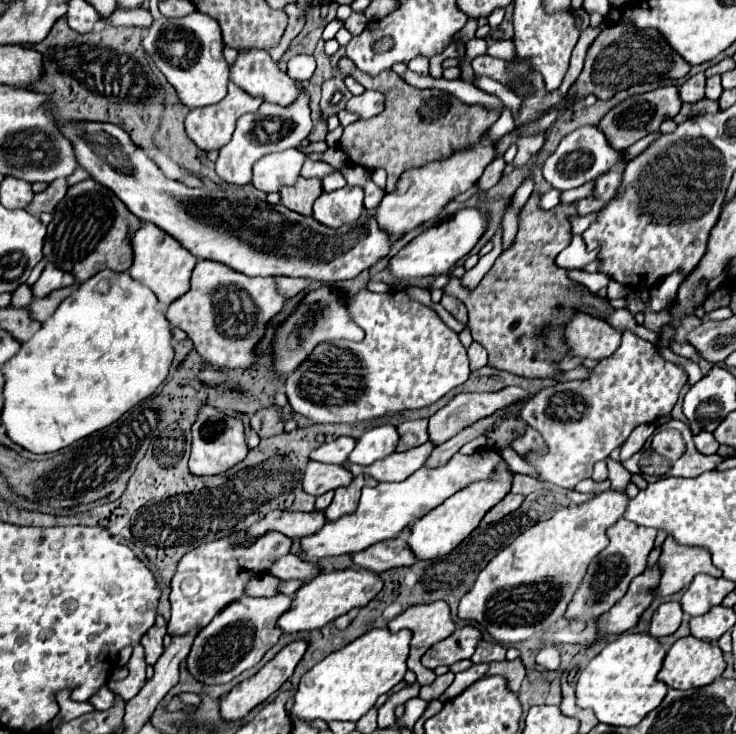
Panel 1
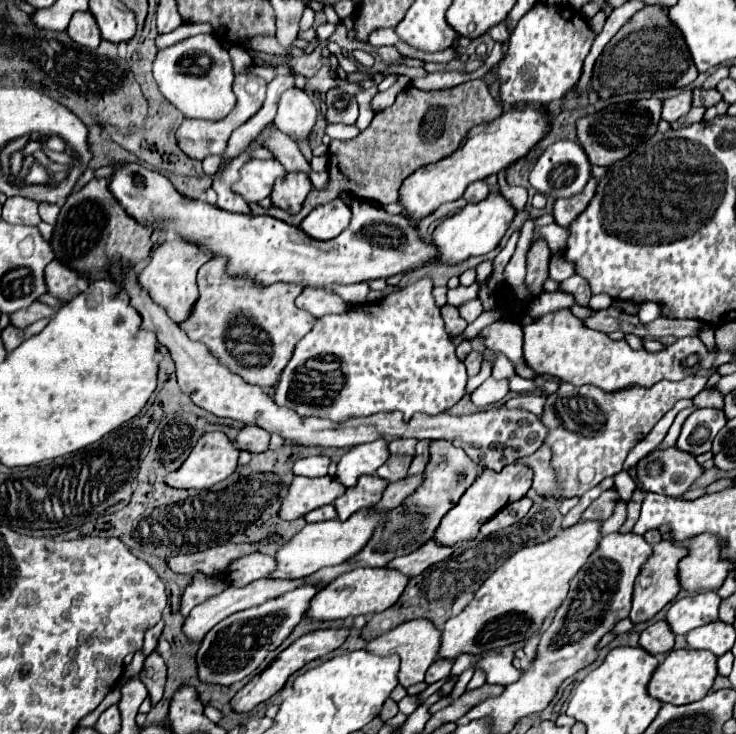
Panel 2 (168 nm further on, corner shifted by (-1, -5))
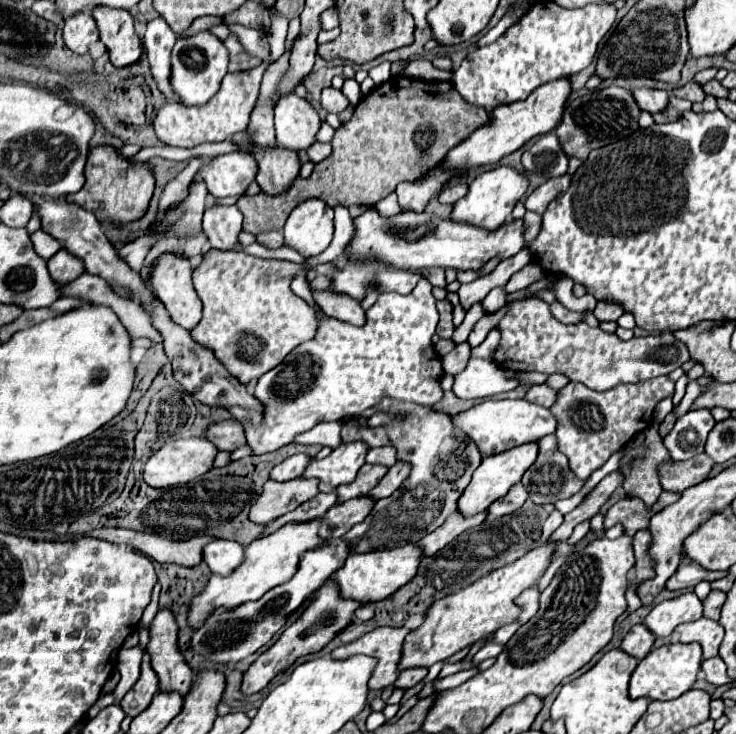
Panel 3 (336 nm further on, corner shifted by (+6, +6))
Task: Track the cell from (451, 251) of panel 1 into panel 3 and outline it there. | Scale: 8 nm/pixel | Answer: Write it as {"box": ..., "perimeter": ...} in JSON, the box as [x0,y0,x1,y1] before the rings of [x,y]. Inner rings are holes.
{"box":[451,167,529,229],"perimeter":[[[497,167],[485,171],[477,175],[473,183],[469,183],[469,193],[455,203],[451,219],[459,223],[477,225],[481,229],[497,229],[499,225],[511,219],[511,211],[515,203],[527,193],[527,187],[529,187],[529,179],[513,167]]]}

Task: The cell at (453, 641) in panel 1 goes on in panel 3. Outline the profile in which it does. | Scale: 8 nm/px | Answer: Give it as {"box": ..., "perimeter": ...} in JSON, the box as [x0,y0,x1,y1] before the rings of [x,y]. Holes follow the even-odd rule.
{"box":[393,669,427,689],"perimeter":[[[405,669],[403,673],[399,673],[399,677],[397,677],[397,681],[395,681],[393,687],[397,687],[397,689],[411,689],[411,687],[415,687],[425,675],[427,675],[427,669]]]}

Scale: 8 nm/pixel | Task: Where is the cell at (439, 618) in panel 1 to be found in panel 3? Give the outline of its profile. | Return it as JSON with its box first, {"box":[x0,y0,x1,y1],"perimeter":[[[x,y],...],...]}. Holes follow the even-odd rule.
{"box":[331,627,409,691],"perimeter":[[[379,627],[373,629],[371,633],[363,635],[361,639],[341,645],[331,651],[333,659],[343,659],[343,657],[353,657],[353,655],[369,655],[377,659],[377,665],[373,669],[373,677],[369,679],[369,689],[379,691],[385,687],[391,687],[395,679],[399,677],[397,663],[401,659],[401,645],[403,639],[409,631],[399,627]]]}

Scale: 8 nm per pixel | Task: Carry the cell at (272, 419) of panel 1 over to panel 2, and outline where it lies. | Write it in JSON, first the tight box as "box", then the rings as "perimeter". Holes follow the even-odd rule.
{"box":[236,426,270,452],"perimeter":[[[244,426],[236,438],[236,448],[248,452],[264,452],[268,450],[268,444],[270,444],[270,434],[264,432],[260,426]]]}

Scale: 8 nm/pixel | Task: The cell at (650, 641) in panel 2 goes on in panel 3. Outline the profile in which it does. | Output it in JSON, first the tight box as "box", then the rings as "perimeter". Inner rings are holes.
{"box":[621,625,653,659],"perimeter":[[[633,625],[631,631],[621,641],[621,649],[635,659],[643,659],[653,647],[653,633],[645,625]]]}

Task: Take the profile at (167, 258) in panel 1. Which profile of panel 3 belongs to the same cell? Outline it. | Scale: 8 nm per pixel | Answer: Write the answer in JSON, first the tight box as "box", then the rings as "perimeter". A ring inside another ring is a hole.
{"box":[151,253,201,331],"perimeter":[[[165,253],[153,267],[151,287],[165,305],[173,323],[191,331],[201,321],[201,299],[191,281],[191,261]]]}

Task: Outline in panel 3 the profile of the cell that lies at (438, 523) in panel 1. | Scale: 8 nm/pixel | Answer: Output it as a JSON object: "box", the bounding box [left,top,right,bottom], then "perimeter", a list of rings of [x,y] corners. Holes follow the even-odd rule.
{"box":[459,441,539,515],"perimeter":[[[537,441],[533,443],[525,443],[525,445],[519,445],[519,447],[513,447],[513,449],[507,449],[505,453],[497,453],[497,455],[489,455],[489,457],[483,457],[481,465],[477,467],[477,471],[473,473],[473,479],[471,483],[467,485],[465,493],[461,495],[459,499],[459,509],[463,515],[475,515],[475,513],[481,513],[485,511],[493,501],[497,501],[499,497],[503,497],[515,483],[521,481],[523,473],[533,465],[533,461],[537,459],[537,451],[539,451],[539,445]]]}

